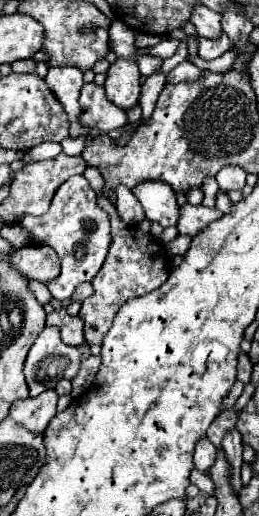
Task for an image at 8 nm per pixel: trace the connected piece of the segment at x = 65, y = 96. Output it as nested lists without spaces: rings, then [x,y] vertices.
[[[51,66],[45,82],[69,114],[71,136],[87,134],[87,128],[83,128],[77,122],[77,116],[79,116],[77,98],[79,98],[79,88],[83,86],[83,72],[79,68],[73,68],[73,66]]]

